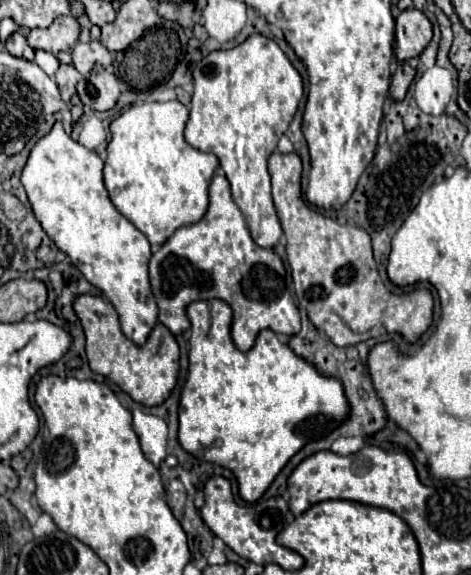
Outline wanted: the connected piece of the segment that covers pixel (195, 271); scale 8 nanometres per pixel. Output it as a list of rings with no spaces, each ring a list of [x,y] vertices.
[[[220,172],[212,178],[210,184],[210,206],[202,220],[178,228],[162,246],[158,252],[152,254],[150,260],[150,284],[152,294],[158,302],[160,310],[160,322],[172,332],[180,334],[188,330],[186,322],[186,306],[196,300],[210,300],[220,298],[230,304],[234,310],[234,322],[232,322],[232,340],[242,350],[248,352],[254,346],[254,340],[260,330],[270,328],[276,334],[288,334],[294,336],[300,332],[300,314],[292,300],[292,294],[286,286],[286,268],[280,260],[280,256],[274,254],[274,250],[264,250],[252,242],[250,230],[246,226],[246,220],[238,206],[232,202],[230,196],[230,184],[226,176]]]

